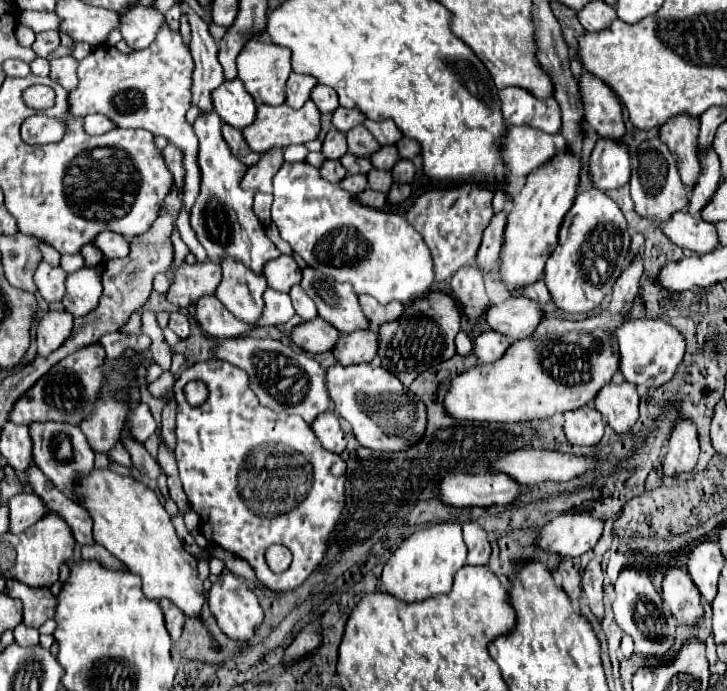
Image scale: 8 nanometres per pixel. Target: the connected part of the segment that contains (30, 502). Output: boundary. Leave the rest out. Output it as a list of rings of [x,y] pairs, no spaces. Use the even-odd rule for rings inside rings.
[[[20,493],[10,499],[10,533],[22,533],[46,515],[46,505],[34,493]]]

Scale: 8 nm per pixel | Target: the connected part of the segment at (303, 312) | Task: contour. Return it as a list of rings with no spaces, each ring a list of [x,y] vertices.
[[[294,285],[292,289],[290,289],[290,299],[292,299],[292,303],[294,303],[294,309],[296,309],[296,315],[300,315],[304,321],[310,321],[310,319],[314,319],[316,315],[318,315],[318,311],[316,311],[316,305],[314,305],[314,301],[302,291],[302,287],[300,285]]]

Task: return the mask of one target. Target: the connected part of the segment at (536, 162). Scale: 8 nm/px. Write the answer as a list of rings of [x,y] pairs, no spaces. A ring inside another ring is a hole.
[[[508,125],[508,135],[502,141],[502,161],[508,173],[516,177],[526,177],[562,151],[566,151],[562,135],[548,135],[534,127]]]

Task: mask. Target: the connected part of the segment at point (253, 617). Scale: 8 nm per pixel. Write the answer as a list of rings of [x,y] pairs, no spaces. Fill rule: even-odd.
[[[224,571],[218,581],[212,583],[210,591],[208,591],[208,607],[212,611],[212,615],[218,621],[218,627],[232,639],[236,641],[248,641],[254,633],[256,627],[262,623],[264,619],[264,611],[258,603],[258,597],[254,595],[254,591],[246,585],[246,581],[242,577],[236,577],[230,571]]]

